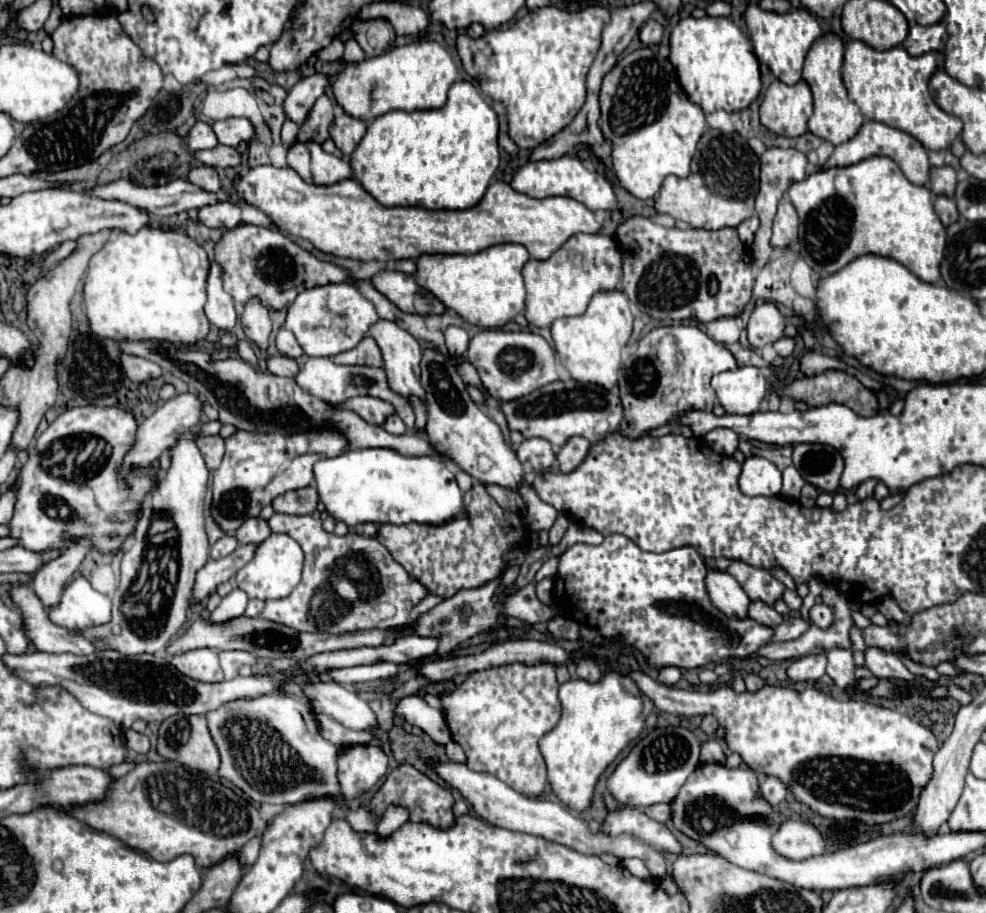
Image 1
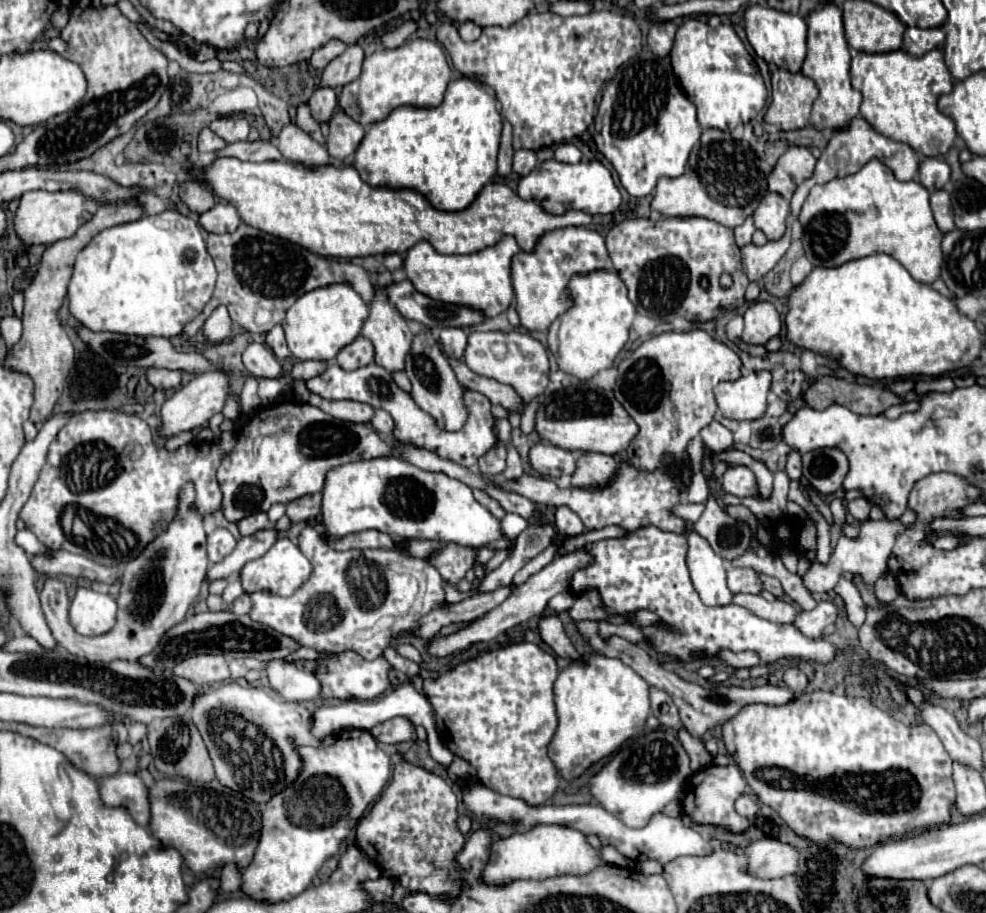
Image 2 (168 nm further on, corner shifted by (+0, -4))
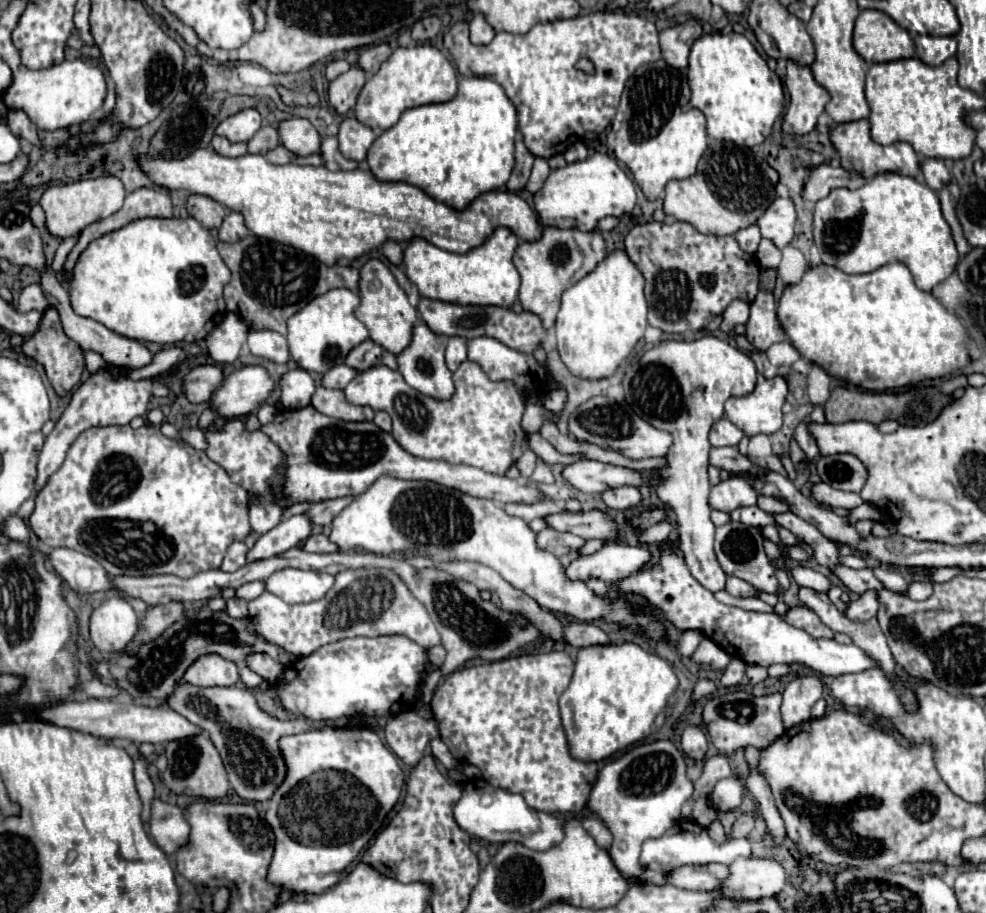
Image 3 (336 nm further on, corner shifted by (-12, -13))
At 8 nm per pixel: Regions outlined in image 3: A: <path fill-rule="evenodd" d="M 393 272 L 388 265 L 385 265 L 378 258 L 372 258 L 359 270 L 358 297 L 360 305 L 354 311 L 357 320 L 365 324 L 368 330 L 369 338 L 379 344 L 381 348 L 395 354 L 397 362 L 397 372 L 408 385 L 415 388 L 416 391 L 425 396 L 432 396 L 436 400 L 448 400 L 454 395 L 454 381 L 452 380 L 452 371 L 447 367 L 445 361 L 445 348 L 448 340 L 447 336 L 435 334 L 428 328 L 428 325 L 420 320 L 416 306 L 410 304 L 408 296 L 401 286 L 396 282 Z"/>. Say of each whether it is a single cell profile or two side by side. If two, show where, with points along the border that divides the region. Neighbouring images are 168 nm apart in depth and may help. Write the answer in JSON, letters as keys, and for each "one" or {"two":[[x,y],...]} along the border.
{"A":{"two":[[420,320],[411,329],[411,337],[407,346],[395,355]]}}

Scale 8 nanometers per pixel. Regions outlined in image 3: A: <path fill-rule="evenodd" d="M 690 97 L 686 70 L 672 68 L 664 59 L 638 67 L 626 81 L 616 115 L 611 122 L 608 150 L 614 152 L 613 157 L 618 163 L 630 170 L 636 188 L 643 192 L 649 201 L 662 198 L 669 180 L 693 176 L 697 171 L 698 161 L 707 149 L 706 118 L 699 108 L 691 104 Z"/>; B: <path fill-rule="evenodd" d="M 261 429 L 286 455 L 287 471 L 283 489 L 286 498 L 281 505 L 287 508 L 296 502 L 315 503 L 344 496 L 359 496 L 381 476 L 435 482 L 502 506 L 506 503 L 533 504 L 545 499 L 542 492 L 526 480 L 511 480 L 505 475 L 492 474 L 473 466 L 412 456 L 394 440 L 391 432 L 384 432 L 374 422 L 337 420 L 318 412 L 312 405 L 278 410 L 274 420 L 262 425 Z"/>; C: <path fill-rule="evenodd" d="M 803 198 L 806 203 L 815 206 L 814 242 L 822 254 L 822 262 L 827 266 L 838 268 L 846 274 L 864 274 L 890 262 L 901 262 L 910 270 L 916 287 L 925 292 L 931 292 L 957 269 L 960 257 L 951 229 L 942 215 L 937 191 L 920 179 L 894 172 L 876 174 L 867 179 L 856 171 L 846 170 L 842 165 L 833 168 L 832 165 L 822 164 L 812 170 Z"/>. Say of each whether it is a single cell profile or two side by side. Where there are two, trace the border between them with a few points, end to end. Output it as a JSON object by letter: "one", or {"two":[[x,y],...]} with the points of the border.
{"A":"one","B":"one","C":{"two":[[869,180],[856,189],[842,186],[836,187],[813,203]]}}

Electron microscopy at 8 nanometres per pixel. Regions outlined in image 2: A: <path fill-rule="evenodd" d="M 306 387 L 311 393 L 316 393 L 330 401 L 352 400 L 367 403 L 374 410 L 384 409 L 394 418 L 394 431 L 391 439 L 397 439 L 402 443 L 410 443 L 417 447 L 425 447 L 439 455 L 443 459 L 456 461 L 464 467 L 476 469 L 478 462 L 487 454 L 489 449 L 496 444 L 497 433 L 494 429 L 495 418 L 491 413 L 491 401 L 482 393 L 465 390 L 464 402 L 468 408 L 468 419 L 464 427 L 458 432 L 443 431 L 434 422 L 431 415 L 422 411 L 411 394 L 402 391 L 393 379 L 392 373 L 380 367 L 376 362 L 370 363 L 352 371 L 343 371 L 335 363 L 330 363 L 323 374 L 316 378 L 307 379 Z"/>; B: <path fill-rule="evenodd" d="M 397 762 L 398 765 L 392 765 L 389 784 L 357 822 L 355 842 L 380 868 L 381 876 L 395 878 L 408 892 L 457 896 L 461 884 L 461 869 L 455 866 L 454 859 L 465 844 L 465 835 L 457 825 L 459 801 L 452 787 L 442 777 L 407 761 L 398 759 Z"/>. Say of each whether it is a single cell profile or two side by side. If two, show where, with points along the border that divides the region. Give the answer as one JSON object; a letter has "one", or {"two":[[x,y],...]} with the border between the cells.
{"A":"one","B":"one"}

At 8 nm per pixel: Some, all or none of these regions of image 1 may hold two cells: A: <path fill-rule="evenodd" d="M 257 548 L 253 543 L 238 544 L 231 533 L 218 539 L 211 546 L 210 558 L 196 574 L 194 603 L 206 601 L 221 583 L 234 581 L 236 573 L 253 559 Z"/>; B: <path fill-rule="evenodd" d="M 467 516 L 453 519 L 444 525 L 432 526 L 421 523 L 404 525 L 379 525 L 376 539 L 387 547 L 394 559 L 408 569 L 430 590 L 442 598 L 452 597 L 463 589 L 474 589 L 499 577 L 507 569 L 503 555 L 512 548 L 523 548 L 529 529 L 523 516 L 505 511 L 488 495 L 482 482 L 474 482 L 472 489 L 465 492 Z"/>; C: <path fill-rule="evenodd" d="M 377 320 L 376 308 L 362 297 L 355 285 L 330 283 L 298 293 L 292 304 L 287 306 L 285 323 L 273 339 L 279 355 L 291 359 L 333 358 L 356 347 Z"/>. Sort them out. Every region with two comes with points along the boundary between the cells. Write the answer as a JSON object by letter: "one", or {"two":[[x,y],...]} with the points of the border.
{"A":{"two":[[239,544],[222,558],[210,558]]},"B":"one","C":{"two":[[283,325],[295,338],[303,356]]}}

